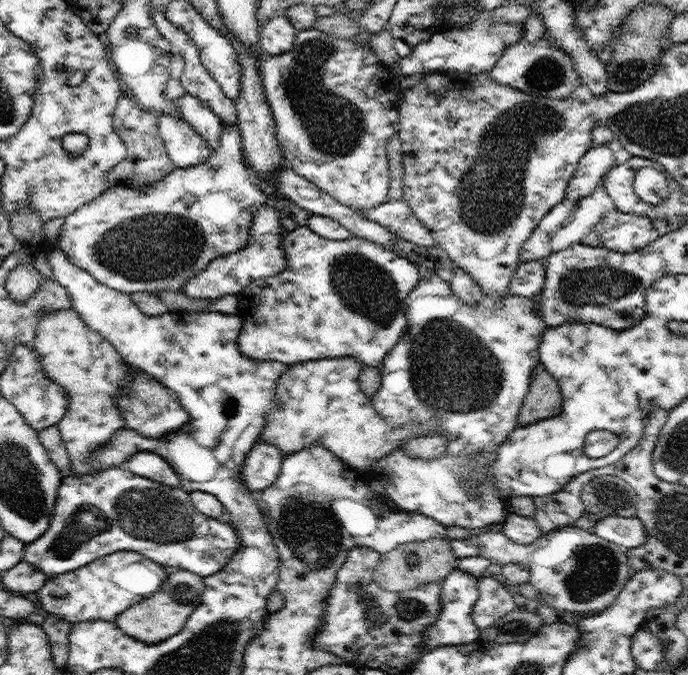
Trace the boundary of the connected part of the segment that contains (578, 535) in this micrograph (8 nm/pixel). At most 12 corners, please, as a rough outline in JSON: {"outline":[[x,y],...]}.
{"outline":[[574,525],[528,545],[451,539],[459,560],[525,564],[543,602],[589,615],[633,573],[623,547]]}

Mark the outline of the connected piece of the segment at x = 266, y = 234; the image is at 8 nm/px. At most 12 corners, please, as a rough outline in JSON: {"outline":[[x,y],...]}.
{"outline":[[259,206],[248,247],[186,281],[194,299],[236,295],[286,270],[280,211]]}

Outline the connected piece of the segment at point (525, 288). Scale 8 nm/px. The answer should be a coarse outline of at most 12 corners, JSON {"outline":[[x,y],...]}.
{"outline":[[546,259],[524,260],[509,292],[532,298],[543,290]]}

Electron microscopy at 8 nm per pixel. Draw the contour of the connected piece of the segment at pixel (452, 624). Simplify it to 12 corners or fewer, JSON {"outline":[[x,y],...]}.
{"outline":[[454,568],[442,582],[441,611],[420,655],[480,638],[472,618],[476,576]]}

